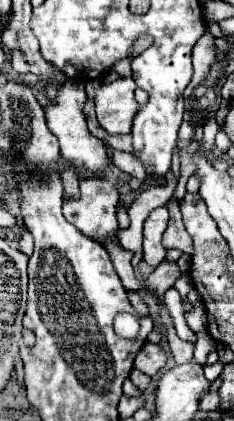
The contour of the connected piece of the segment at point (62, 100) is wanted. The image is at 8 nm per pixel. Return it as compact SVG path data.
M69 82L57 90L57 96L53 100L49 100L49 104L45 106L45 114L47 114L49 130L59 140L61 156L69 164L73 164L77 170L87 170L87 174L95 174L95 172L107 168L109 156L107 156L105 144L99 138L91 136L91 132L87 130L87 122L85 122L85 114L83 114L85 102L87 102L87 96L85 96L83 82L73 82L73 84Z

